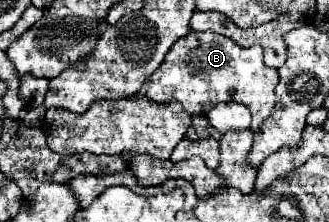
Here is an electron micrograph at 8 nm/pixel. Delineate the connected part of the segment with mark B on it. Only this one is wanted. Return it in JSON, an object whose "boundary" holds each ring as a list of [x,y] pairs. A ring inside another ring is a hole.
{"boundary":[[[188,32],[166,54],[164,64],[152,72],[144,82],[144,88],[134,98],[148,98],[156,104],[170,104],[178,100],[190,116],[204,116],[220,102],[240,102],[252,112],[252,130],[260,128],[260,122],[272,114],[274,88],[278,84],[278,72],[268,68],[262,60],[262,48],[240,48],[232,40],[214,32]]]}

